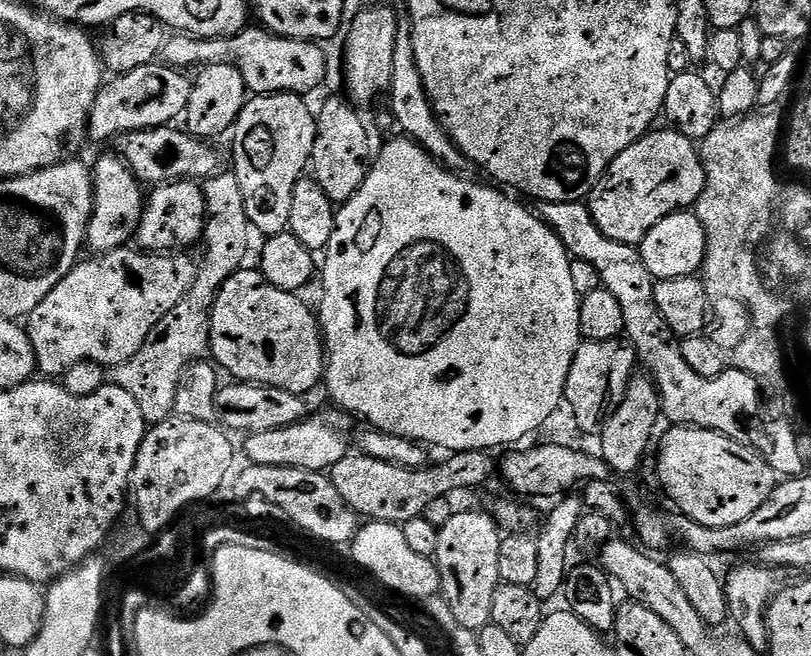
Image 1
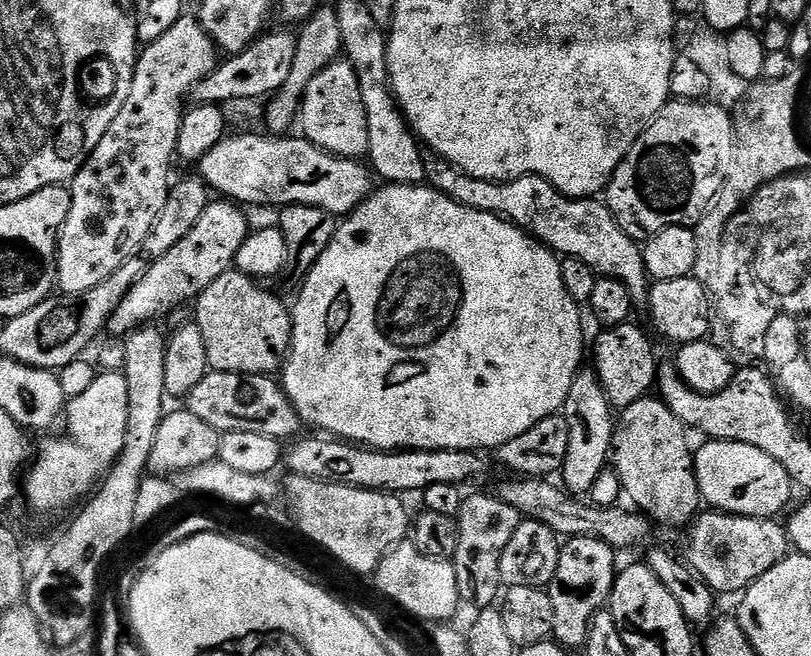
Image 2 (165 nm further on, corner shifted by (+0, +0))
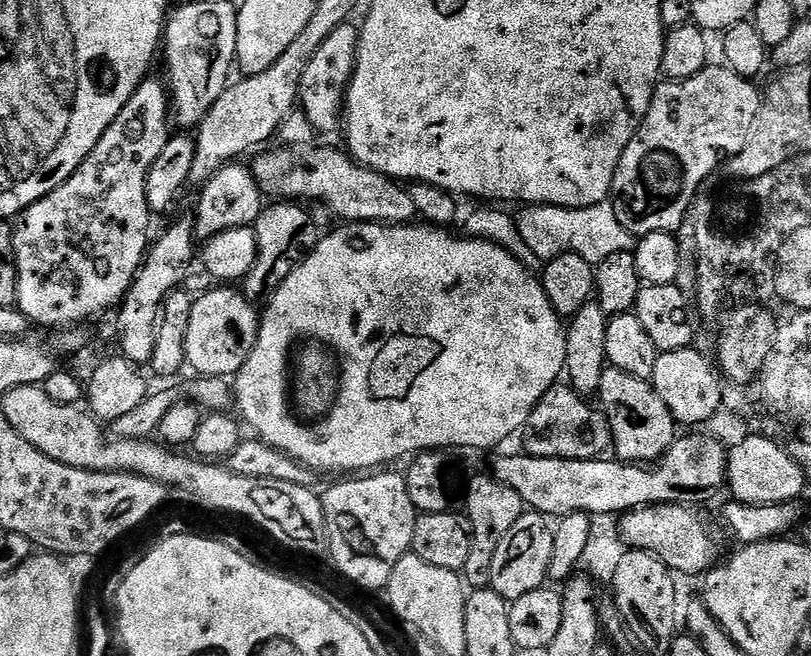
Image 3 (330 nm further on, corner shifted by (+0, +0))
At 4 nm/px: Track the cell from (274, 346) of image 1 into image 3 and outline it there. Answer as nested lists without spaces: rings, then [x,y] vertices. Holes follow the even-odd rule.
[[[232,286],[212,287],[216,288],[193,299],[189,329],[185,336],[185,358],[187,367],[193,368],[197,377],[232,378],[244,369],[258,342],[262,316],[257,305],[244,297],[243,291],[236,289],[235,292]]]

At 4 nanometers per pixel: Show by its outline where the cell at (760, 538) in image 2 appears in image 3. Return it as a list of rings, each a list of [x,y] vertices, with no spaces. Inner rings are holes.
[[[654,504],[619,517],[620,536],[629,549],[653,552],[673,573],[703,577],[721,563],[720,540],[701,509],[686,504]]]

